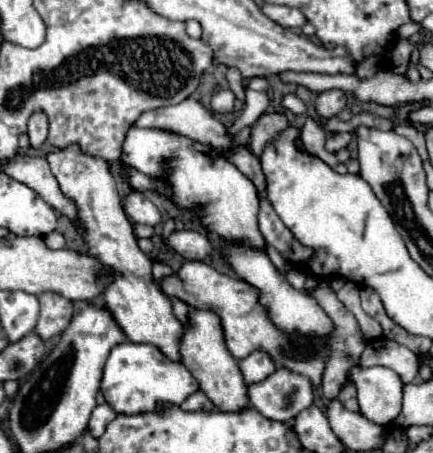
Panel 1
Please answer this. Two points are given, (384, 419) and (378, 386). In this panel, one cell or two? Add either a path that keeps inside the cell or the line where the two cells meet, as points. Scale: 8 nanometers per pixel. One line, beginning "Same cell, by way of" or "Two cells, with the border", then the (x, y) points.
Same cell, by way of (380, 401)

